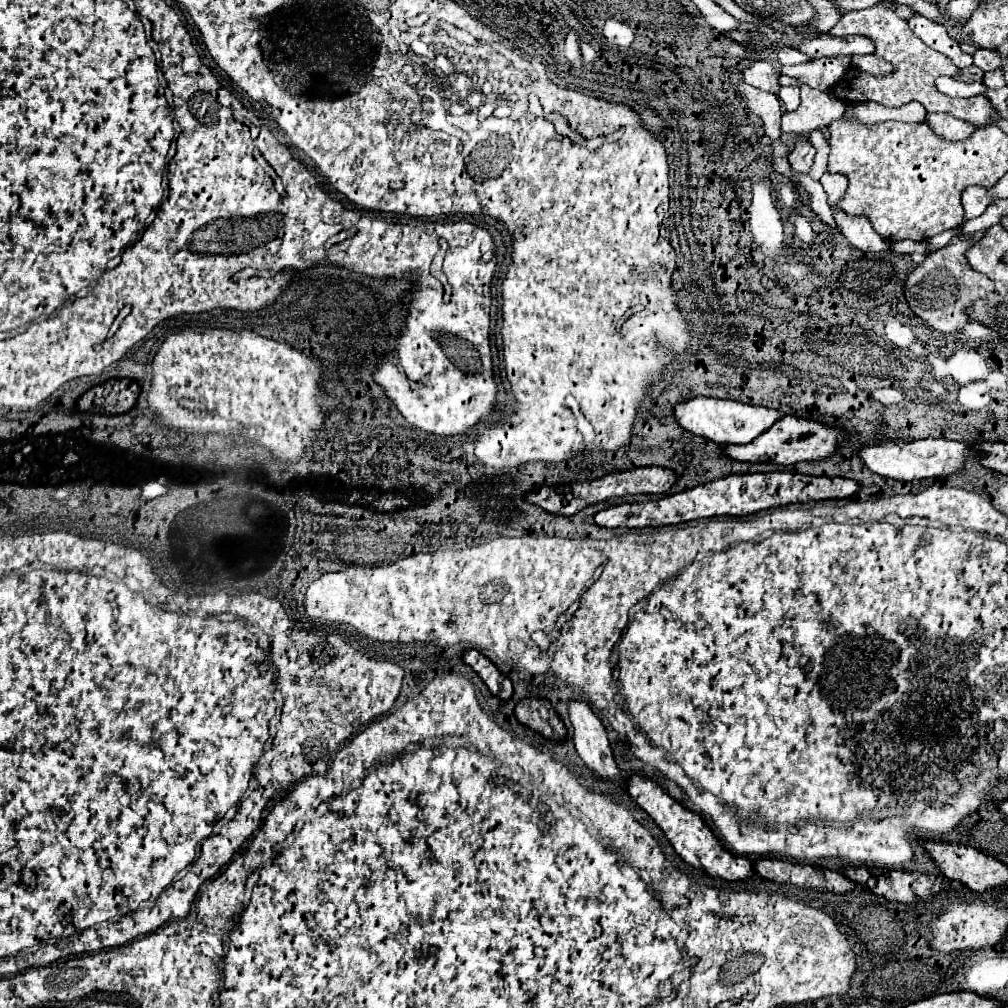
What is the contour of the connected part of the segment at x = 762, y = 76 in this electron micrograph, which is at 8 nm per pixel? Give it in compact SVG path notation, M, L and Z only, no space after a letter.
M760 60L760 62L746 66L742 70L742 76L744 76L746 84L750 84L754 88L760 88L760 90L766 90L772 94L778 94L778 90L780 90L780 84L778 84L780 74L768 60Z

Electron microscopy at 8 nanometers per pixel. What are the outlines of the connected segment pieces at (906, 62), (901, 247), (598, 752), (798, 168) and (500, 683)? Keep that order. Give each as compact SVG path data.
M880 2L862 12L850 12L846 16L842 16L840 22L830 30L830 36L850 36L850 34L870 36L876 44L876 56L890 62L896 70L890 76L874 78L866 72L850 68L846 72L846 76L832 88L832 94L836 98L840 98L842 102L854 104L854 102L872 100L882 106L902 106L906 102L916 100L926 108L926 112L946 112L946 114L952 114L954 118L970 120L976 128L982 128L994 120L996 110L992 108L992 104L986 96L976 96L976 98L964 100L964 98L948 98L936 90L934 80L938 76L954 76L954 72L958 72L958 68L952 64L950 58L946 58L940 52L934 52L920 38L916 38L914 32L908 28L908 22L904 18L898 18L890 4Z
M912 240L892 242L892 248L898 254L924 254L928 250L928 246L924 242L912 242Z
M570 700L568 716L574 728L574 746L584 764L602 778L610 778L616 784L624 782L614 762L606 730L592 708L584 700Z
M798 138L794 150L788 156L790 168L794 174L808 174L810 158L814 156L814 148L810 148L810 142L806 138Z
M466 650L462 654L464 662L470 664L474 668L474 672L486 682L486 686L490 688L490 692L502 700L508 700L512 696L512 682L508 680L506 674L502 674L484 654L480 654L478 650Z

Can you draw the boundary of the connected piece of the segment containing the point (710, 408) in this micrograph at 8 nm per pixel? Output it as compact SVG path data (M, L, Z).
M706 396L690 398L690 400L674 406L674 418L684 430L704 436L716 444L748 444L750 440L754 440L756 436L766 432L780 416L782 416L782 412L778 412L778 410L750 406L750 404L742 404L742 402L734 402L734 400L706 398Z

